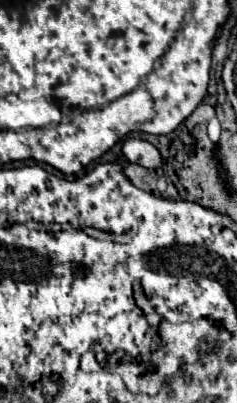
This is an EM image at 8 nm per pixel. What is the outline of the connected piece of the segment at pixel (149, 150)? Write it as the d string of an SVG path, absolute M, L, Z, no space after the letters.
M131 138L123 144L123 158L149 169L158 168L162 163L159 150L153 144L137 138Z

